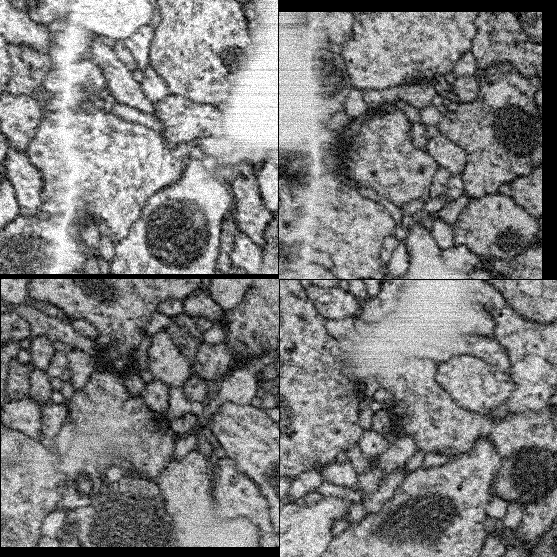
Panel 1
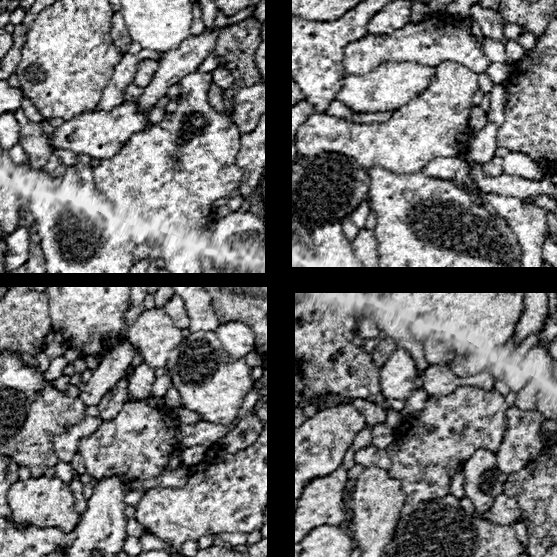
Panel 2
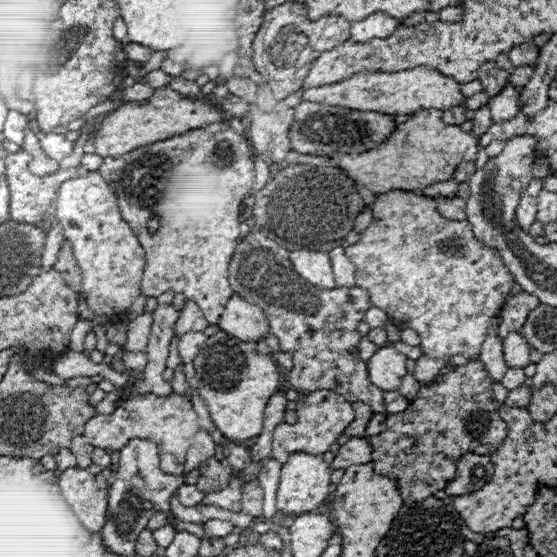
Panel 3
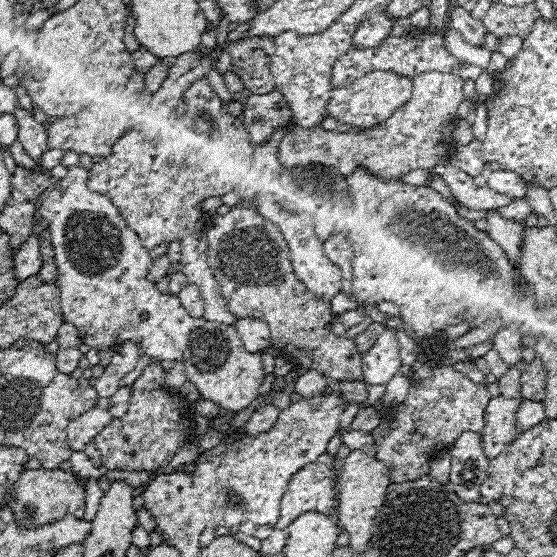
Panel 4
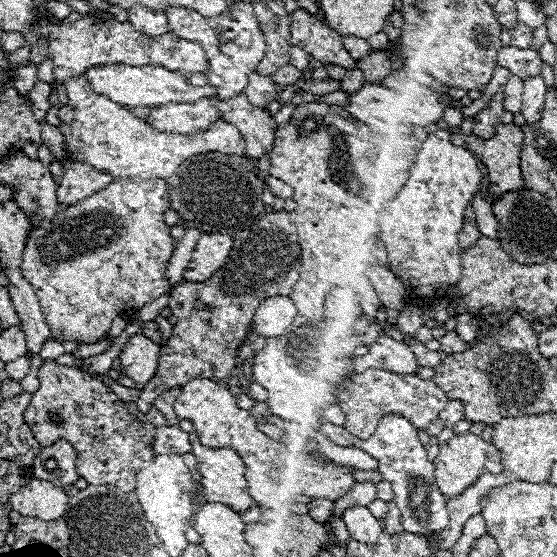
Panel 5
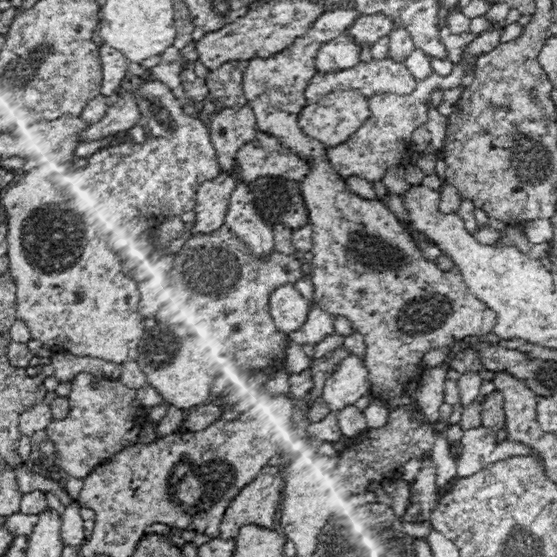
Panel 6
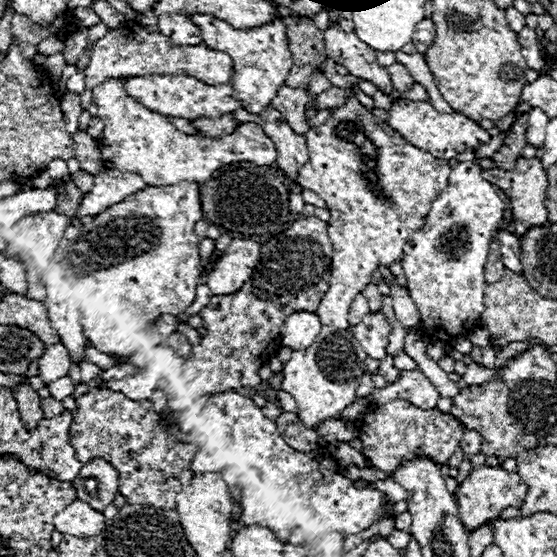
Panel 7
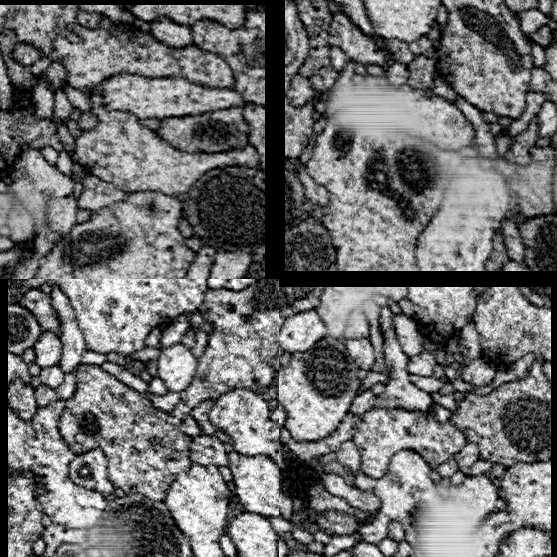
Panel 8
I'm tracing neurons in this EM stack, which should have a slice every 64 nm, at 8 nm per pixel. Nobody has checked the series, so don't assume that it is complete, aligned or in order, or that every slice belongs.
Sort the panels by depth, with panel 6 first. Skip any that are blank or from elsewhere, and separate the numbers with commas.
6, 1, 4, 2, 7, 5, 8, 3

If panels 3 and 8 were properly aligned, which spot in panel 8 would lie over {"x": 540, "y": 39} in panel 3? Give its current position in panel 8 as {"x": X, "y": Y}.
{"x": 2, "y": 43}

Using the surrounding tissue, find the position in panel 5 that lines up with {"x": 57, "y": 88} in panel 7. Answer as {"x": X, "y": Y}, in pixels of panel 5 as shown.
{"x": 26, "y": 79}

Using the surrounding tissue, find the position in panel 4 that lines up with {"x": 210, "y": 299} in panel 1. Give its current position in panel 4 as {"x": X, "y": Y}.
{"x": 339, "y": 296}

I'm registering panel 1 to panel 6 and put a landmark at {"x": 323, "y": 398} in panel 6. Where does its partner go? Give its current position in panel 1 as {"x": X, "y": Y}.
{"x": 188, "y": 374}

